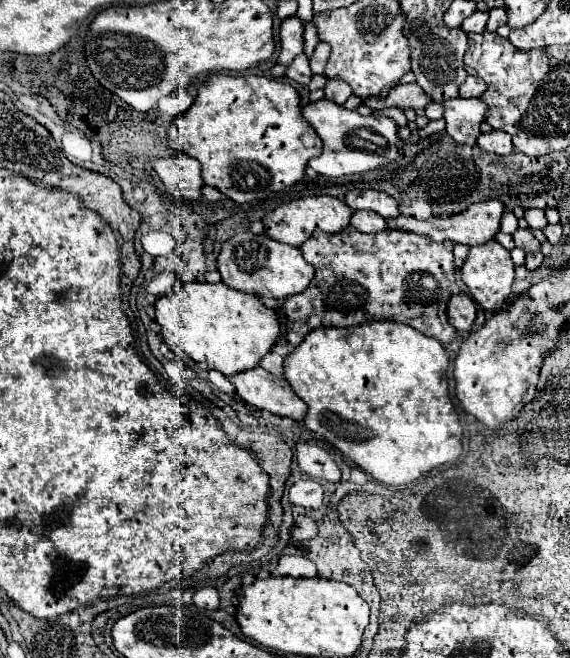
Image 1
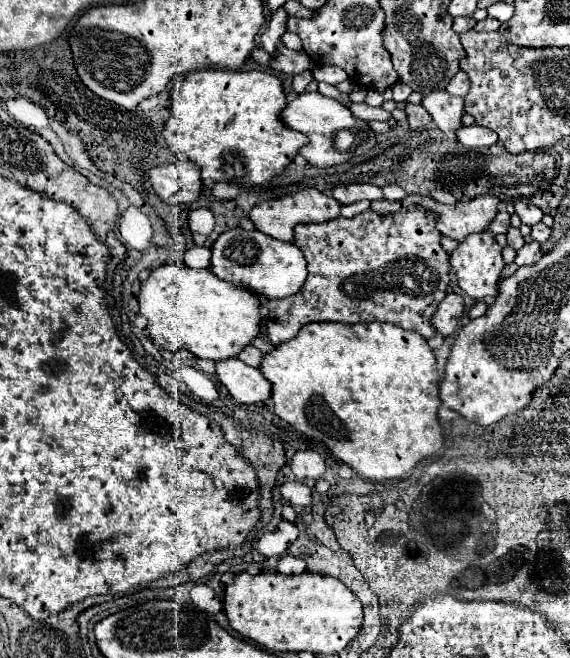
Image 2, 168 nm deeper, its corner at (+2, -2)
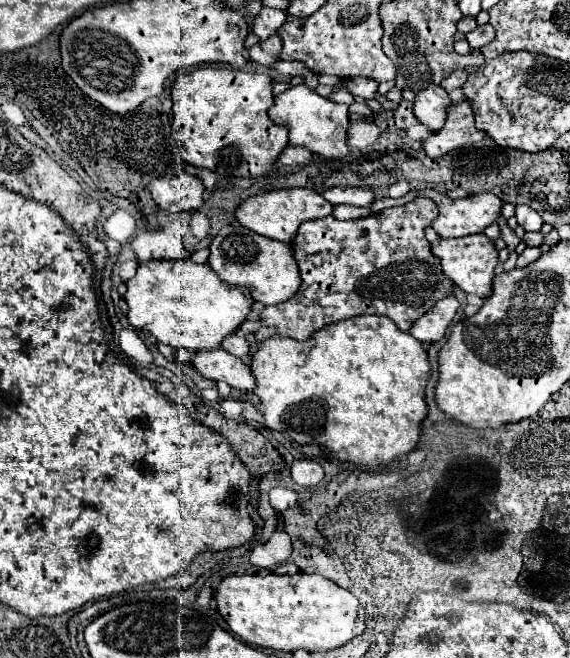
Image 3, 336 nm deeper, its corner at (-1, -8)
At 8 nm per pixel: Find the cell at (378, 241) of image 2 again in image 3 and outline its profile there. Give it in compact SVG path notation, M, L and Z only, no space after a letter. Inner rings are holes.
M417 197L407 205L385 209L363 219L339 221L329 215L325 219L305 221L291 243L303 283L289 301L263 309L261 327L255 333L255 339L265 341L273 335L283 335L297 341L307 341L321 327L359 315L385 315L399 329L409 331L411 325L435 305L435 301L453 295L453 281L449 281L449 277L441 271L439 259L431 253L431 243L425 239L425 229L431 227L437 213L439 211L431 199Z

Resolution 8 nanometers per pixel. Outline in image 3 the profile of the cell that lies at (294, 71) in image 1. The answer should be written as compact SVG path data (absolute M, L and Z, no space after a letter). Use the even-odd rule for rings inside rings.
M273 35L269 37L267 41L261 41L259 45L251 47L249 49L249 57L259 63L259 65L265 65L269 69L273 69L281 59L279 59L279 51L283 49L283 43L279 39L279 35Z

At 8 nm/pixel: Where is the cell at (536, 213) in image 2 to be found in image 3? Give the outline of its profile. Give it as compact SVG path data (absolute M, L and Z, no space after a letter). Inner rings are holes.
M517 205L515 219L517 219L517 223L519 223L525 231L539 231L541 225L543 225L541 215L539 215L535 209L527 207L527 205Z

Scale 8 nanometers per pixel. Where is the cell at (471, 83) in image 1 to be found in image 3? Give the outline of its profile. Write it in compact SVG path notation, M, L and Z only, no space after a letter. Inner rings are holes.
M457 69L457 71L453 71L443 83L441 83L441 87L445 89L445 91L453 91L453 89L461 89L463 87L463 83L467 81L467 71L463 71L463 69Z

